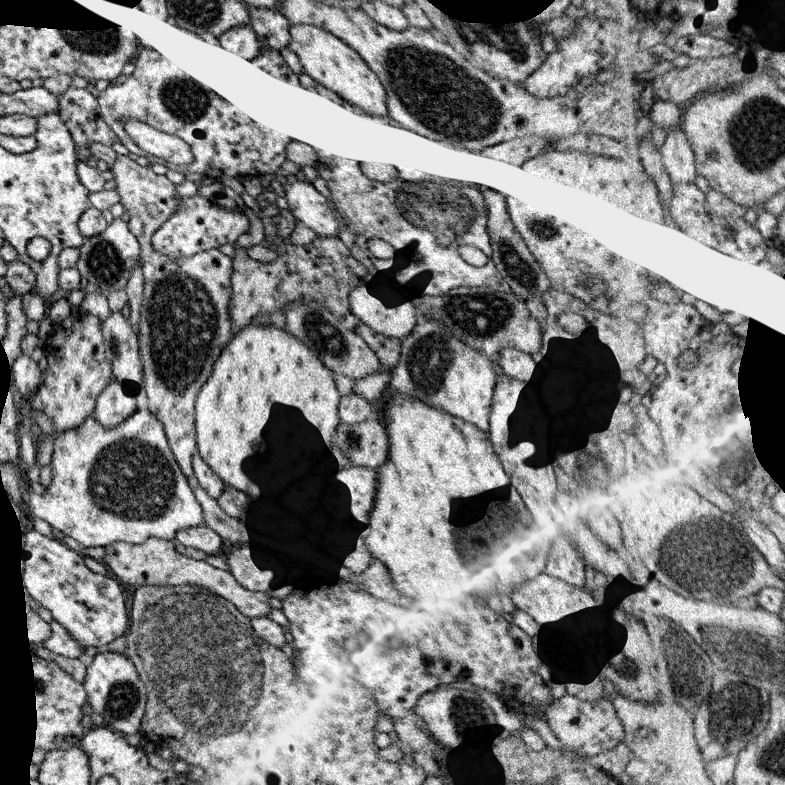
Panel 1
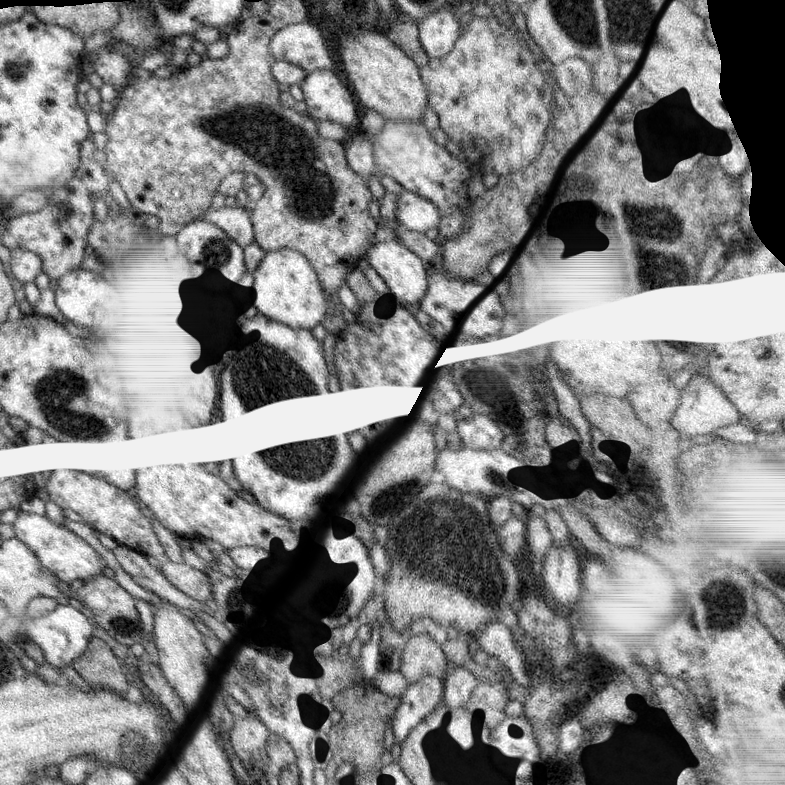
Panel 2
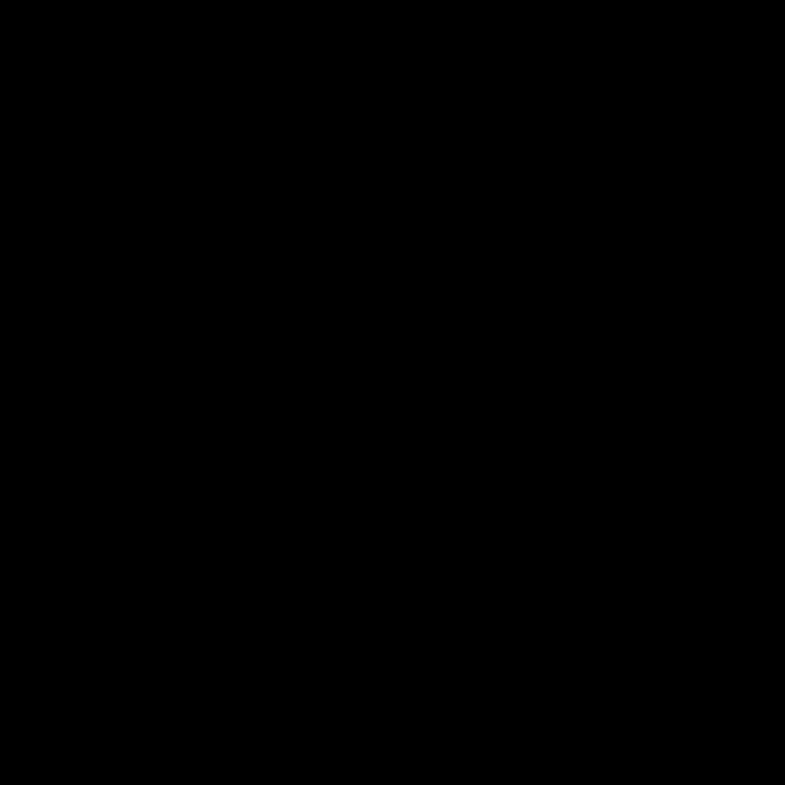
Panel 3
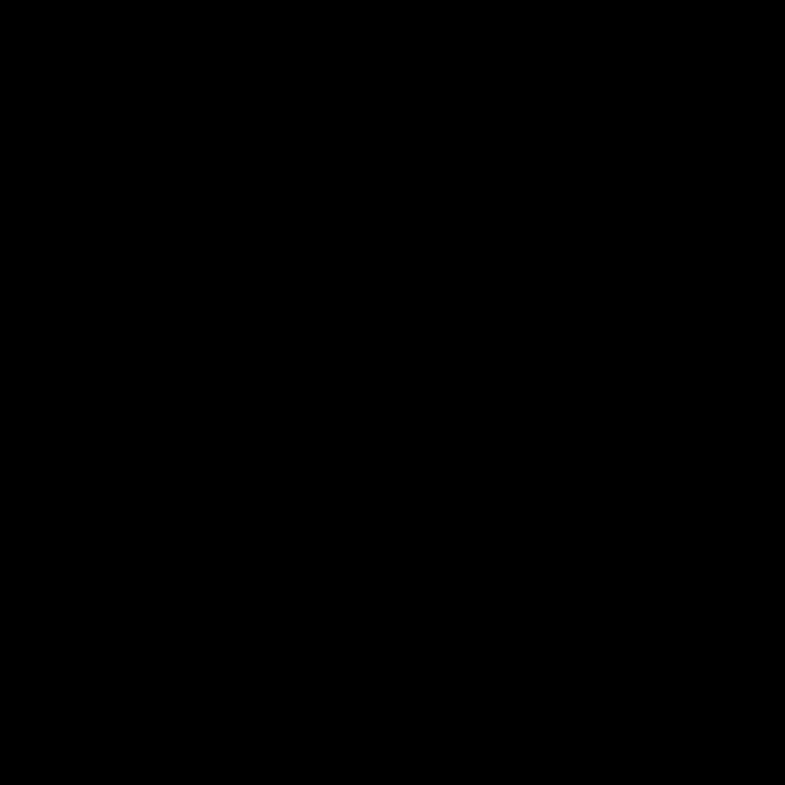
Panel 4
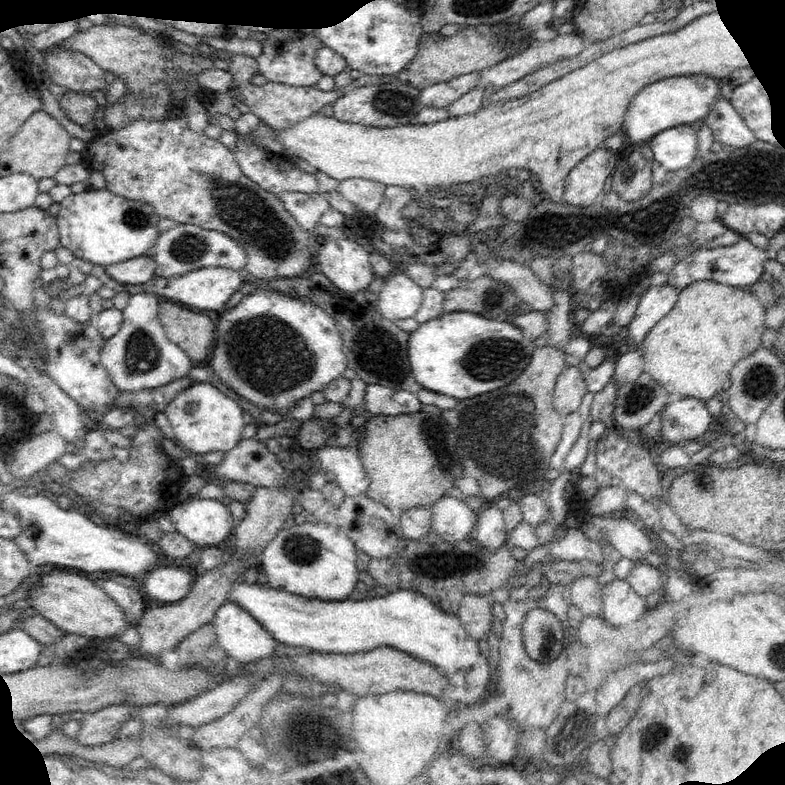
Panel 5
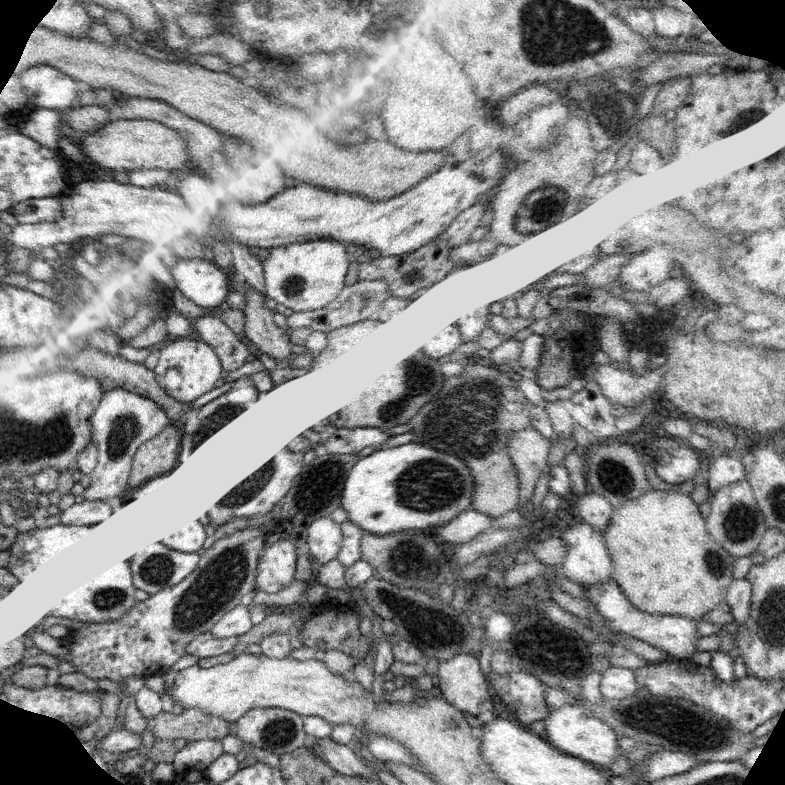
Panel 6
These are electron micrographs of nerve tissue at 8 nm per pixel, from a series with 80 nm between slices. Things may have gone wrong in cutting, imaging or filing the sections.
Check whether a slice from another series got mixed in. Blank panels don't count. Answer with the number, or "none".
1

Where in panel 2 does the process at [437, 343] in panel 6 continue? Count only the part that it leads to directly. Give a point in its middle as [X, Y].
[478, 431]

